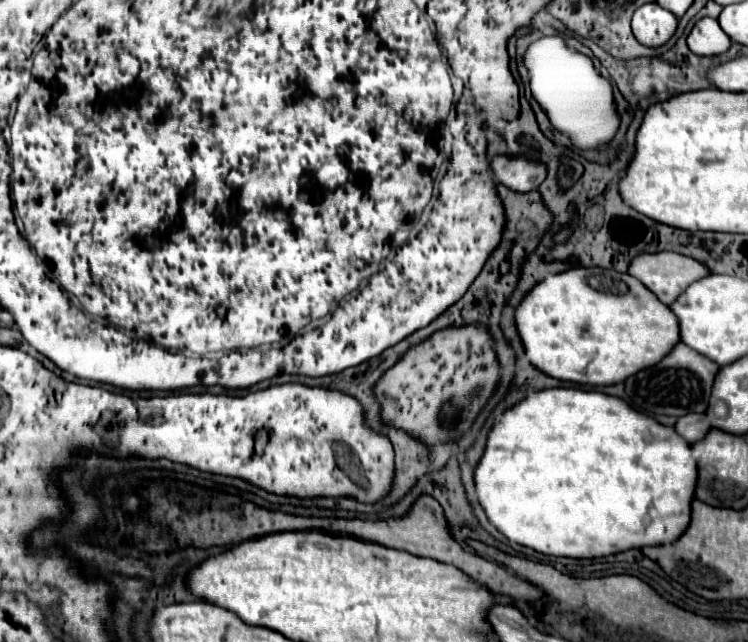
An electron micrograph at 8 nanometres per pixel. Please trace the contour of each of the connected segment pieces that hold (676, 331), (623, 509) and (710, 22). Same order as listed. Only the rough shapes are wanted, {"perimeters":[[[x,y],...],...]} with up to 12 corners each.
{"perimeters":[[[576,267],[516,309],[534,367],[616,385],[680,323],[628,273]],[[536,391],[478,499],[570,559],[674,543],[688,441],[626,401]],[[700,19],[688,35],[694,55],[712,57],[730,49],[716,19]]]}

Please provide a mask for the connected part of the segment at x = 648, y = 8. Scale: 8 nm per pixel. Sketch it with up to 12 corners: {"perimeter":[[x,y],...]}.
{"perimeter":[[658,3],[642,5],[632,17],[634,37],[662,47],[678,19]]}

